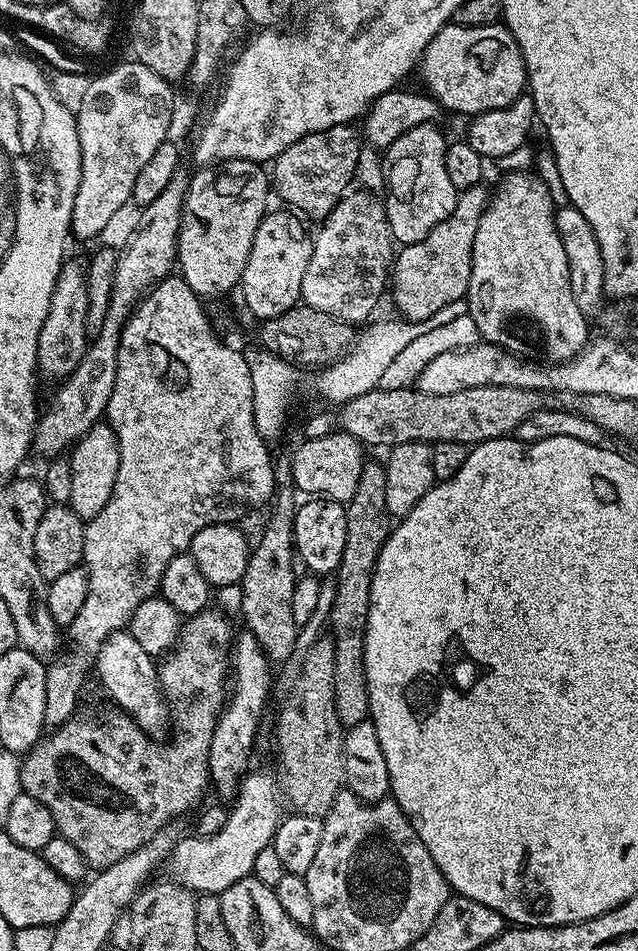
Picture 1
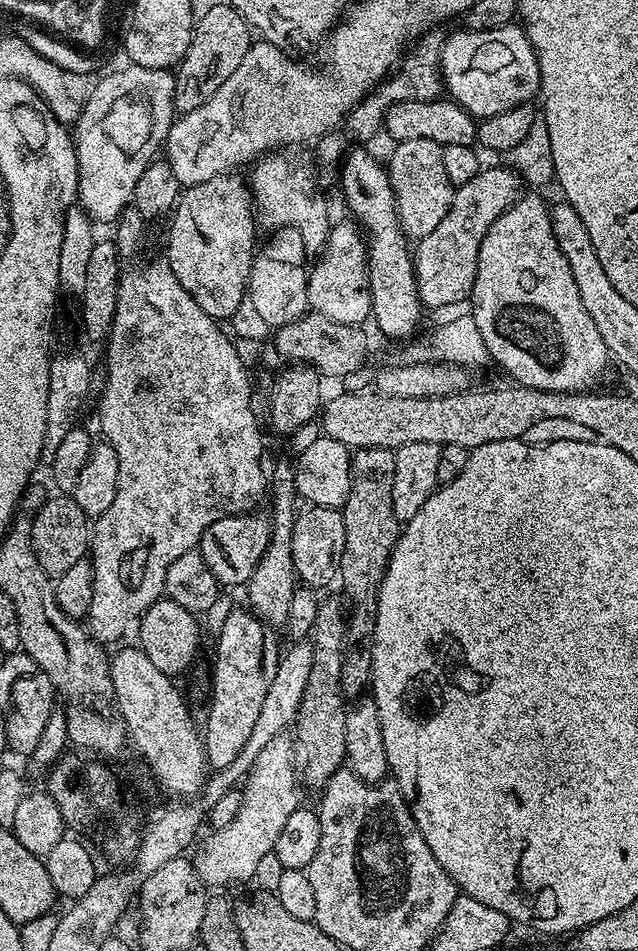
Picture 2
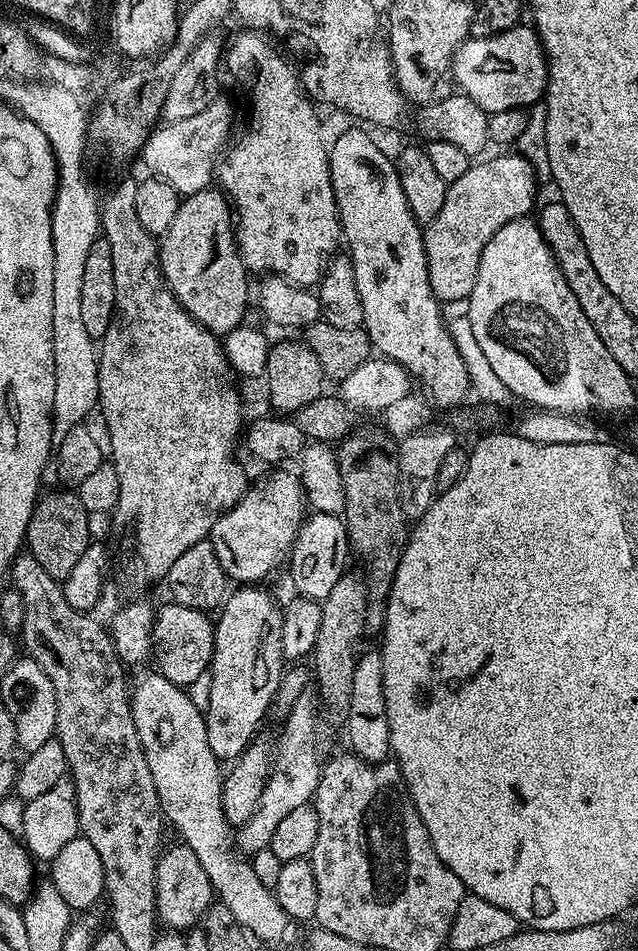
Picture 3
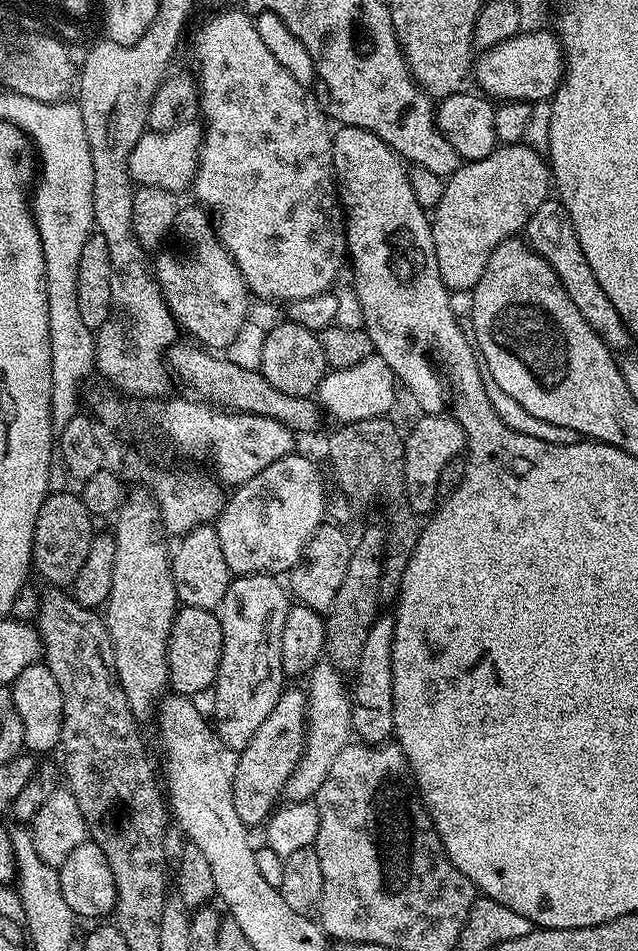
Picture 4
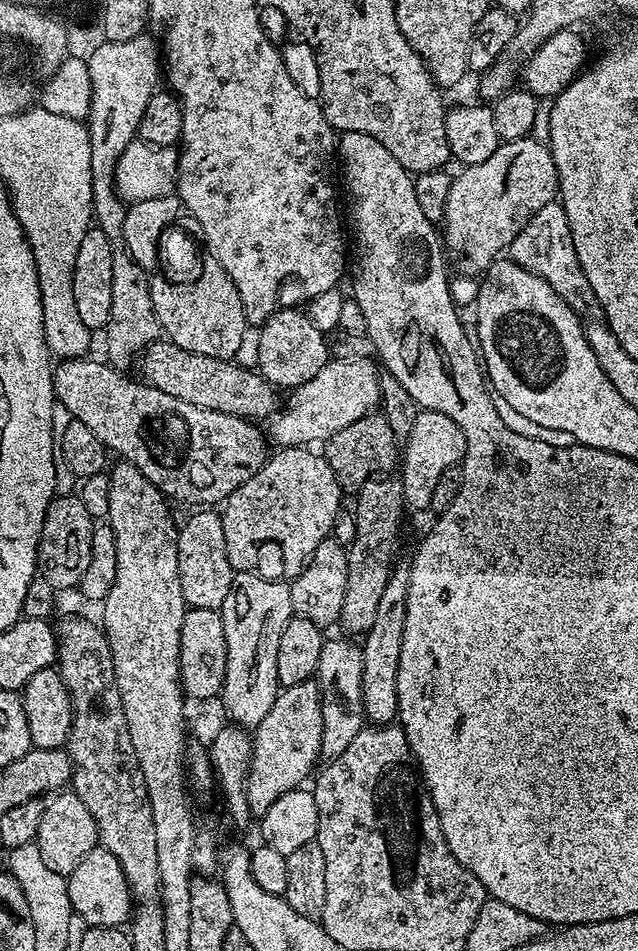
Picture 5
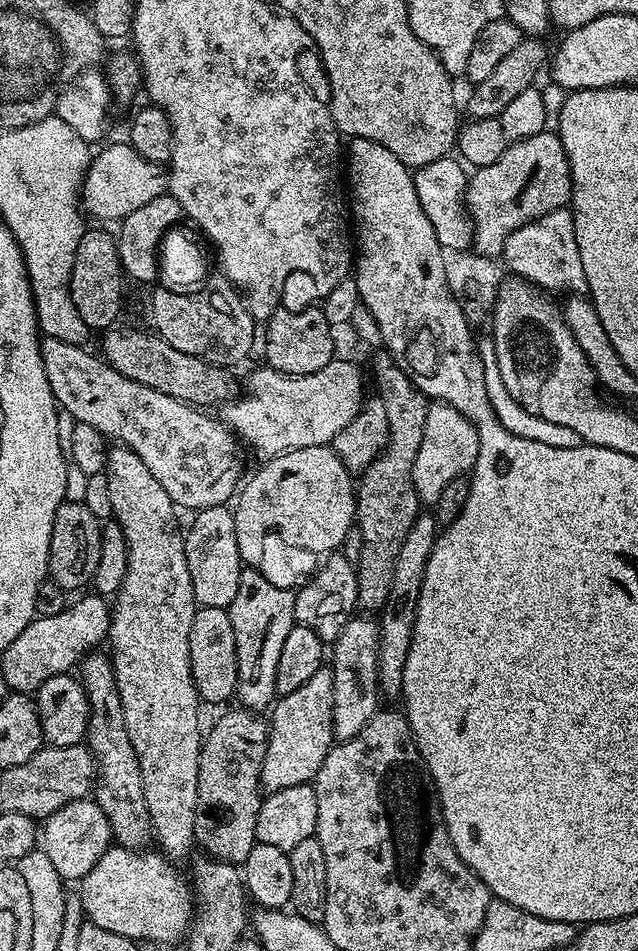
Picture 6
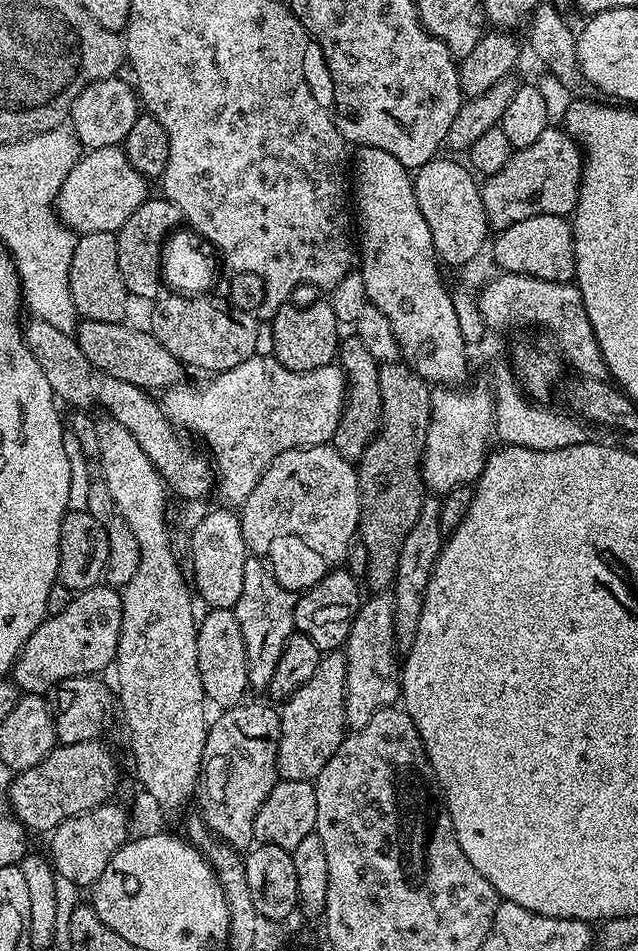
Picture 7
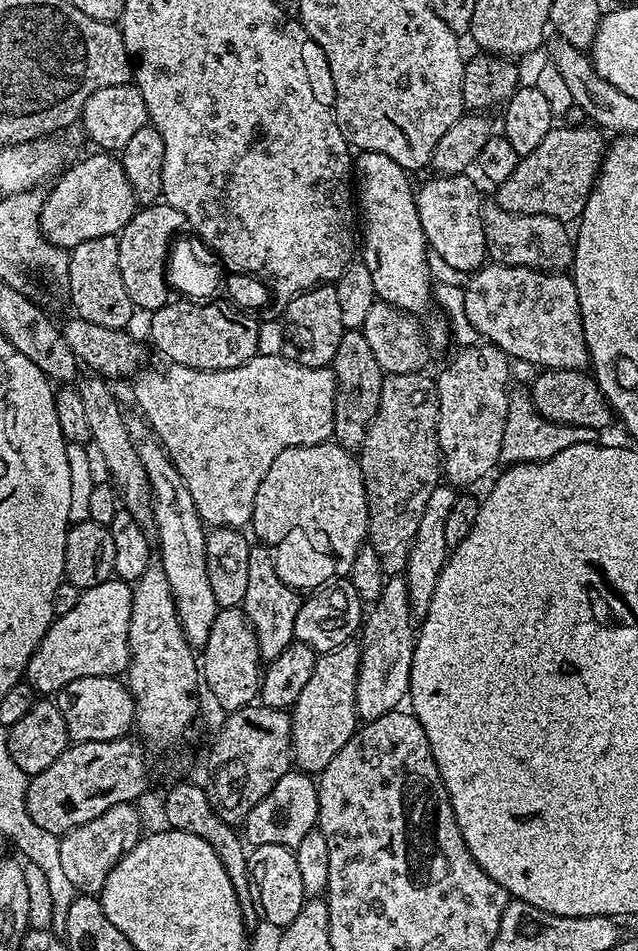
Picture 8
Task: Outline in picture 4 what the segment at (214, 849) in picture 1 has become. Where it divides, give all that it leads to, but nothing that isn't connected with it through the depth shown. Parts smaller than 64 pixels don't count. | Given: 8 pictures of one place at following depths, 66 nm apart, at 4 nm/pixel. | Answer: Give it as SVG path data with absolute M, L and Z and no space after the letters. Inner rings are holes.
M321 659L306 677L306 743L300 754L300 762L284 783L283 795L291 802L312 800L317 790L326 782L334 758L353 739L352 697L346 687L345 677L332 665L331 660Z

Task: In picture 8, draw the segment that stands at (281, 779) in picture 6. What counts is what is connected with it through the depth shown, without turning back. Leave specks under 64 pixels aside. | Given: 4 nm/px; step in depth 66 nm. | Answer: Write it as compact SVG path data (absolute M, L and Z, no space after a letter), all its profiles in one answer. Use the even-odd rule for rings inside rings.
M356 642L343 644L329 652L317 655L314 674L310 674L310 682L306 682L302 694L298 694L298 702L290 709L292 721L292 758L299 771L319 774L326 766L330 766L330 758L350 742L358 727L356 714L356 687L358 686L358 666L360 665L360 645Z

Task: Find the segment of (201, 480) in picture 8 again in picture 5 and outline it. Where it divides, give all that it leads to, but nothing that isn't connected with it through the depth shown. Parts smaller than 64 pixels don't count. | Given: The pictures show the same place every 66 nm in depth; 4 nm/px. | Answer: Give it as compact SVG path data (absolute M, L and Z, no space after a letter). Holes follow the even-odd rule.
M372 358L358 361L329 359L328 364L310 378L310 382L291 389L289 396L292 397L267 421L266 432L271 443L280 444L276 446L281 449L312 446L315 440L328 440L338 434L338 430L350 426L350 422L358 422L358 418L377 411L381 403L380 374L377 361Z

